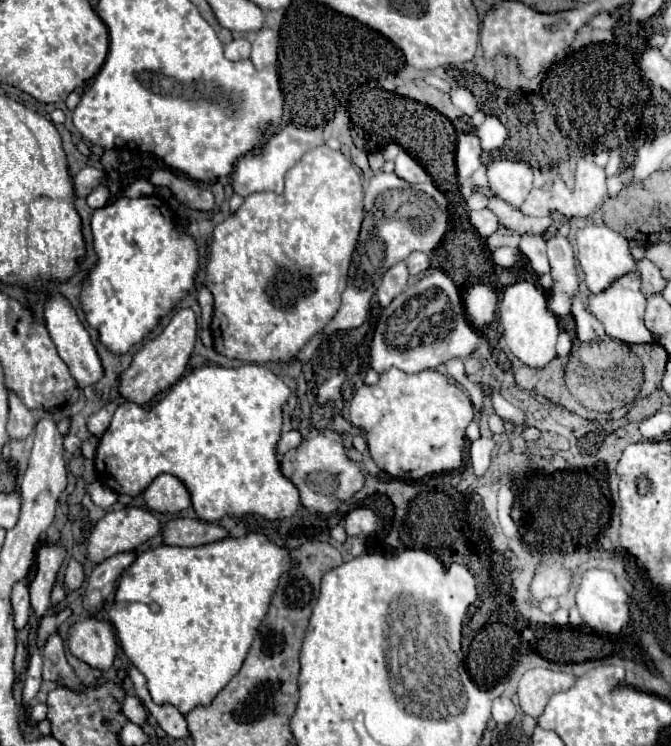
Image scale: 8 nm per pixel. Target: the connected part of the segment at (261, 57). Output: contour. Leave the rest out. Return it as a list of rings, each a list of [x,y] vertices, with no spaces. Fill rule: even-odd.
[[[272,29],[258,31],[258,35],[252,43],[250,61],[254,63],[256,69],[262,69],[262,67],[278,61],[278,35]]]

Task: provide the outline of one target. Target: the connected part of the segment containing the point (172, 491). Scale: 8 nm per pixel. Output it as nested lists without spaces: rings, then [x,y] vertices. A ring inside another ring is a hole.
[[[162,473],[146,487],[144,501],[152,511],[176,513],[190,507],[190,493],[178,477]]]

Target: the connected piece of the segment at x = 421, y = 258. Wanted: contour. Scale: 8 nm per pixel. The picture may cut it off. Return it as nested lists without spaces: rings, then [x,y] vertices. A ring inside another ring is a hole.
[[[412,253],[408,259],[406,259],[406,265],[408,265],[408,271],[410,275],[420,275],[424,273],[428,267],[430,267],[430,257],[426,253]]]

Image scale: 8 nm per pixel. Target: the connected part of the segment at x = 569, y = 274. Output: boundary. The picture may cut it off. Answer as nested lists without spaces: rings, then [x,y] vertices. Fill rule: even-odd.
[[[554,237],[548,241],[548,257],[550,275],[554,281],[548,291],[548,309],[560,321],[568,321],[572,317],[572,301],[578,295],[580,287],[574,249],[566,237]]]

